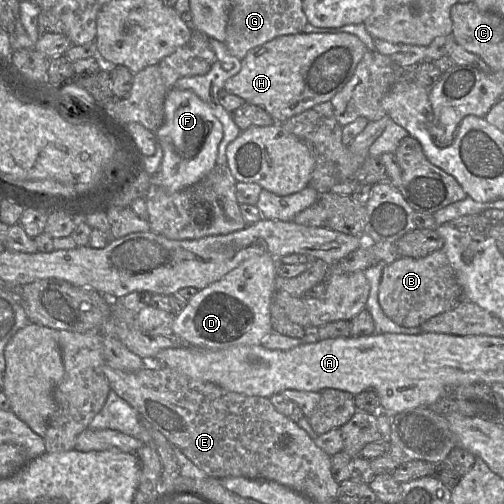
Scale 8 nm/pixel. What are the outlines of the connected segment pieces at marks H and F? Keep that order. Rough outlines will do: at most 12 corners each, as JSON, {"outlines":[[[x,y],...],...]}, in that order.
{"outlines":[[[344,32],[279,36],[224,90],[283,123],[330,101],[366,52]],[[168,90],[154,183],[174,193],[217,165],[223,127],[193,91]]]}

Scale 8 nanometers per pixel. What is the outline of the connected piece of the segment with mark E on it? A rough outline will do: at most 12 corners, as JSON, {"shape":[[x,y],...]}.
{"shape":[[170,367],[111,389],[210,477],[337,499],[331,456],[269,398]]}

